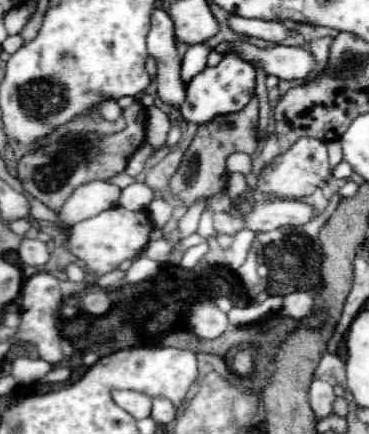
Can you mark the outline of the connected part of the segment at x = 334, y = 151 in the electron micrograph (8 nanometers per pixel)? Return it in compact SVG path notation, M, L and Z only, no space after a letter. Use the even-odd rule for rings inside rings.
M331 140L331 142L327 142L327 146L329 146L329 164L331 164L331 168L335 168L343 160L341 144L339 144L339 140Z

